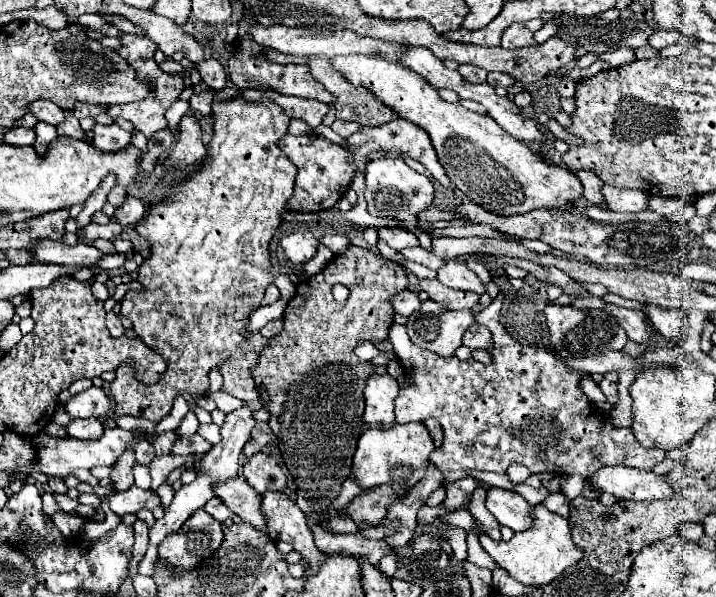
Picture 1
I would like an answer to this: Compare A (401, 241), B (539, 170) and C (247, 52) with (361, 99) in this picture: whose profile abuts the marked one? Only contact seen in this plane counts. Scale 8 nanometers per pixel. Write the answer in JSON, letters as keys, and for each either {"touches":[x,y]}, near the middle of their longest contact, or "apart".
{"A":"apart","B":{"touches":[364,87]},"C":{"touches":[321,84]}}

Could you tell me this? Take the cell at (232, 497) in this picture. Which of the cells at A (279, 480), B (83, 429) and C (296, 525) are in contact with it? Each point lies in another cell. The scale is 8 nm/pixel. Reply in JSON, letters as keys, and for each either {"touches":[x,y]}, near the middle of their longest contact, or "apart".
{"A":{"touches":[251,486]},"B":"apart","C":{"touches":[262,514]}}

